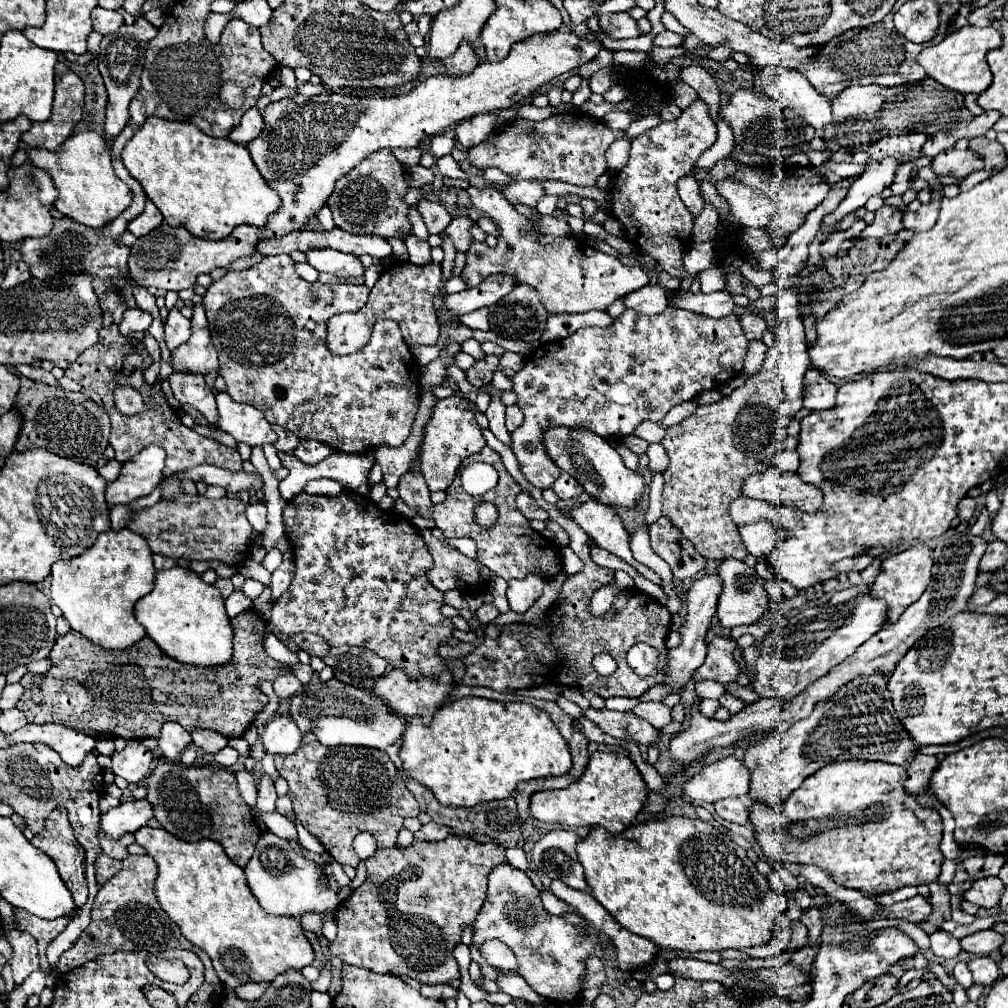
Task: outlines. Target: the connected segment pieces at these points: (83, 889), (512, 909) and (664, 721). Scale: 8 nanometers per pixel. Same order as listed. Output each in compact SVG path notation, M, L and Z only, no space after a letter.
M54 809L44 821L42 833L36 833L32 845L44 851L58 867L62 881L72 893L74 905L84 905L88 899L88 885L84 875L84 849L78 845L66 809Z
M498 865L488 877L488 897L476 917L474 939L470 945L472 959L480 965L482 975L496 981L500 971L490 967L480 953L482 943L488 939L506 943L518 959L518 975L522 975L536 993L560 1005L574 1005L580 1001L586 959L590 955L604 957L596 937L586 931L578 931L562 917L550 915L540 903L540 891L532 885L526 873L510 865Z
M638 703L634 707L634 713L646 721L650 721L656 729L666 727L672 723L672 709L666 707L664 703Z

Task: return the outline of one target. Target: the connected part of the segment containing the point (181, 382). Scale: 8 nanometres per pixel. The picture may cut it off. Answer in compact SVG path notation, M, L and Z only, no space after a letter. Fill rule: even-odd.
M172 371L172 375L168 377L170 387L174 397L182 403L182 405L192 405L194 409L198 409L210 423L216 423L216 395L214 391L206 385L204 375L198 377L198 373L178 373Z

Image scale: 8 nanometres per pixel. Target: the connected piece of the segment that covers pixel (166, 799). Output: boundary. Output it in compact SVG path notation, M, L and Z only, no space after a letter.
M164 761L158 763L146 785L146 799L154 805L154 817L166 831L184 841L218 841L236 865L246 867L246 861L250 861L254 845L260 839L262 831L252 813L248 811L246 803L242 801L232 771L216 765L180 767L172 761Z

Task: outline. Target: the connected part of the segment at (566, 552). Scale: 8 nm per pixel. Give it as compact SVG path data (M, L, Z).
M564 547L564 549L562 549L562 561L564 561L564 571L566 571L568 575L580 573L580 571L584 569L582 559L580 559L570 547Z

